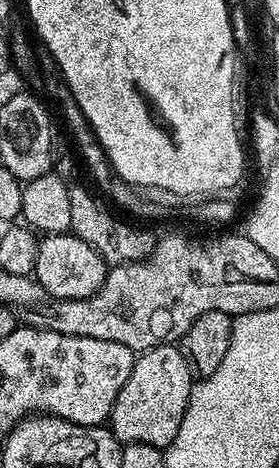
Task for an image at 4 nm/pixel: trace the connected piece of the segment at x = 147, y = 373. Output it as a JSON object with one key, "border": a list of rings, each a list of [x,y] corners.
{"border":[[[177,344],[155,346],[140,353],[107,421],[115,439],[123,446],[146,444],[162,450],[168,448],[175,434],[179,434],[179,426],[183,426],[183,414],[194,383],[195,373],[189,359]]]}

